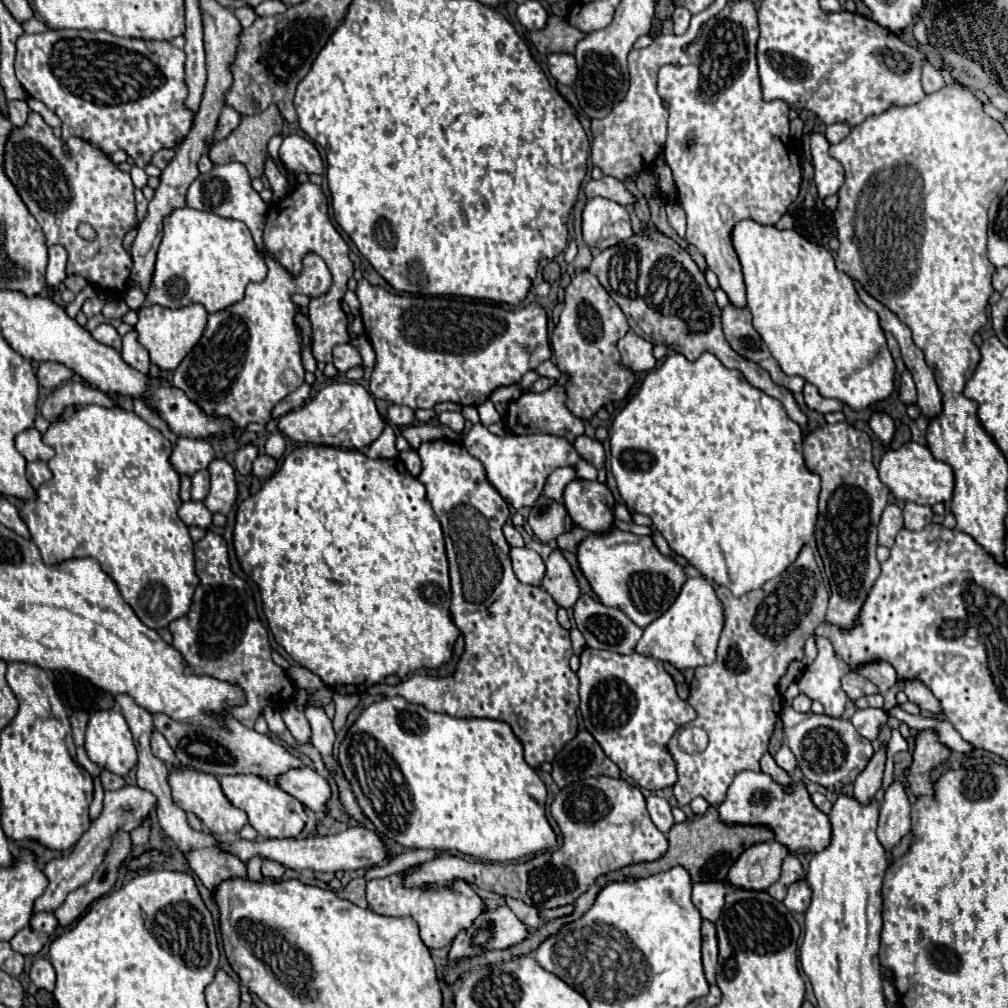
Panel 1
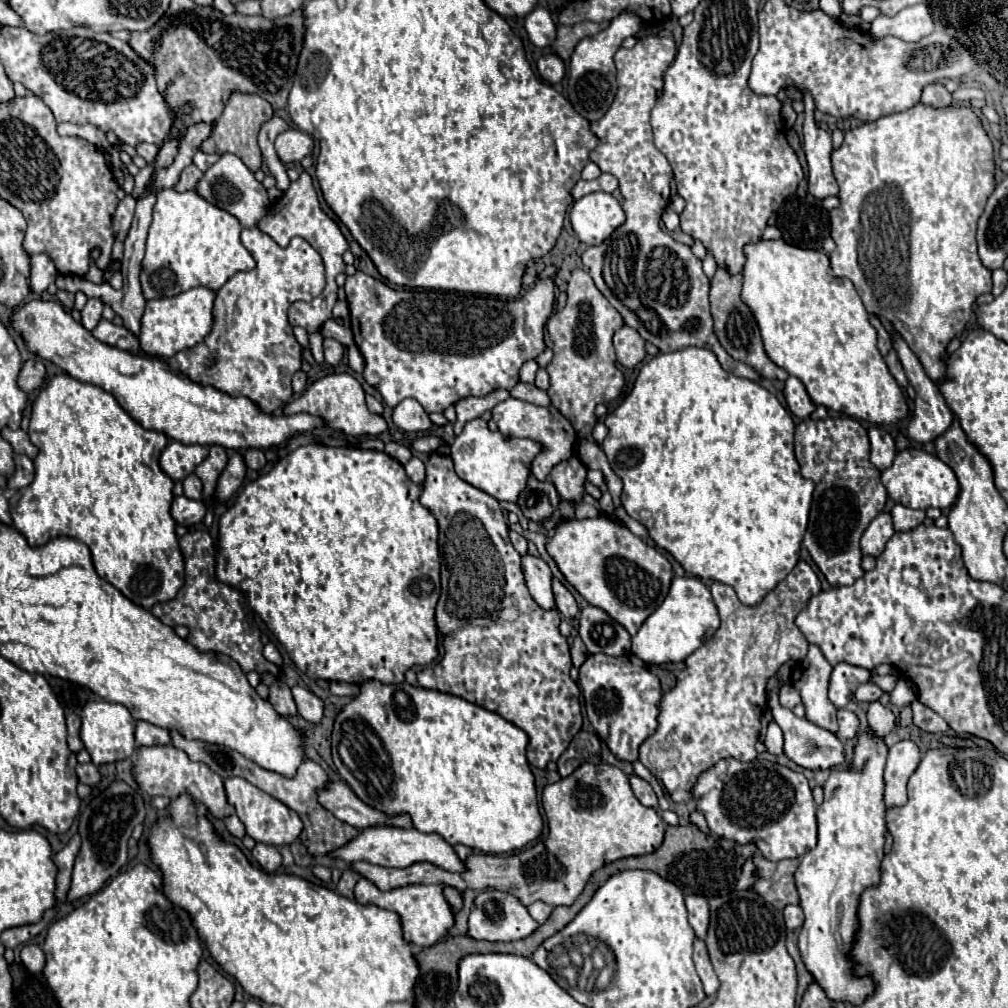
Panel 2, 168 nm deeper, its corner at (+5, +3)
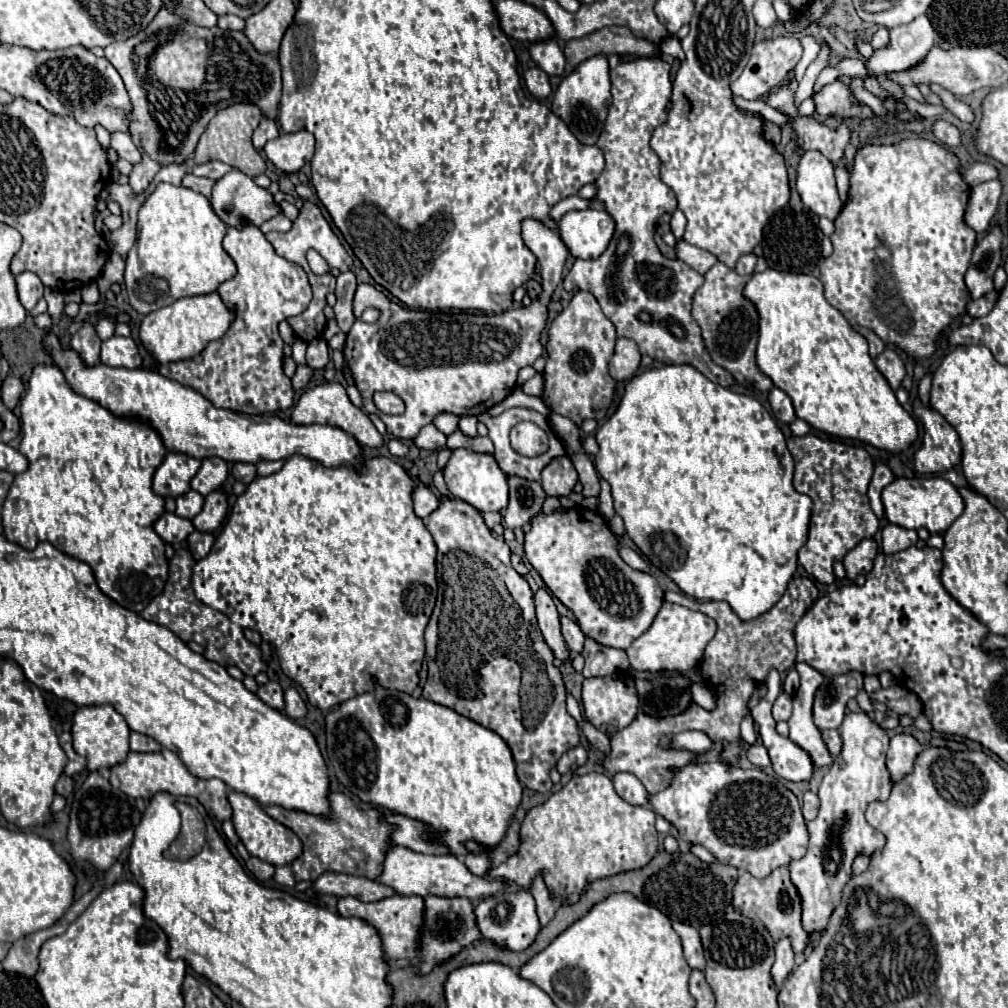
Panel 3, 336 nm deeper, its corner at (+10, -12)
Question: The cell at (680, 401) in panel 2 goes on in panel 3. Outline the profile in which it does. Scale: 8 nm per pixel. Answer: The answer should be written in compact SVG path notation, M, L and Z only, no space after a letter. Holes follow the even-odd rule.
M670 364L662 368L650 368L638 376L634 376L618 410L596 430L596 440L600 436L600 452L596 454L594 466L598 474L612 486L614 496L614 510L624 520L626 532L632 542L648 556L648 560L660 568L666 576L670 576L678 588L698 600L724 600L732 606L740 620L754 620L760 614L768 612L784 594L788 580L796 572L798 566L798 550L806 544L812 512L812 500L806 494L798 494L792 486L792 472L794 460L786 448L786 438L782 430L776 426L774 418L768 410L752 396L736 394L728 388L722 388L710 382L702 372L698 372L690 364Z

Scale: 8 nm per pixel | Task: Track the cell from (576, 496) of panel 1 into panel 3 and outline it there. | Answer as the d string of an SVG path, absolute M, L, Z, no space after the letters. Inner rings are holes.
M568 456L552 460L544 470L542 470L542 488L548 496L568 496L578 482L578 474L570 462Z

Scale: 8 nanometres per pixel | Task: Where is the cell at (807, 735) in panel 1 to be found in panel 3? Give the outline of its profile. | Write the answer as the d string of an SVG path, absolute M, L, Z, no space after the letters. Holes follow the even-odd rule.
M770 670L766 678L766 688L766 696L758 702L758 706L752 708L752 718L760 726L760 738L770 754L774 772L786 780L810 780L816 772L810 754L804 748L798 748L798 744L794 744L790 738L784 738L776 732L772 704L782 690L780 674L776 670Z

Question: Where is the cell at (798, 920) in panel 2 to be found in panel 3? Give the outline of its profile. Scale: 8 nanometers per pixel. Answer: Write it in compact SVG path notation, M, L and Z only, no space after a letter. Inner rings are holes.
M784 936L782 940L776 942L776 962L772 966L772 976L778 986L784 984L786 976L792 972L792 966L794 966L794 950L790 938Z

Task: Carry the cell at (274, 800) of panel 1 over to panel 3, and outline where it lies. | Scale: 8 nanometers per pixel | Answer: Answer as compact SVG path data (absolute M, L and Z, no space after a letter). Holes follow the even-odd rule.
M230 790L228 792L228 802L230 802L232 812L234 812L232 822L234 822L236 834L252 856L258 856L260 860L266 860L268 864L274 864L274 866L286 866L286 864L292 864L302 854L300 838L290 828L286 828L284 824L270 818L254 798L250 798L242 792Z

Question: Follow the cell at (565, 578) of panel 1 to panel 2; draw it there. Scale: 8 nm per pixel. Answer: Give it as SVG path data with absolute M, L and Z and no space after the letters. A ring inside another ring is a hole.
M553 579L553 593L555 593L557 609L563 615L563 619L575 619L579 613L579 607L577 607L573 595L569 593L569 589L565 585L561 585L557 579Z

